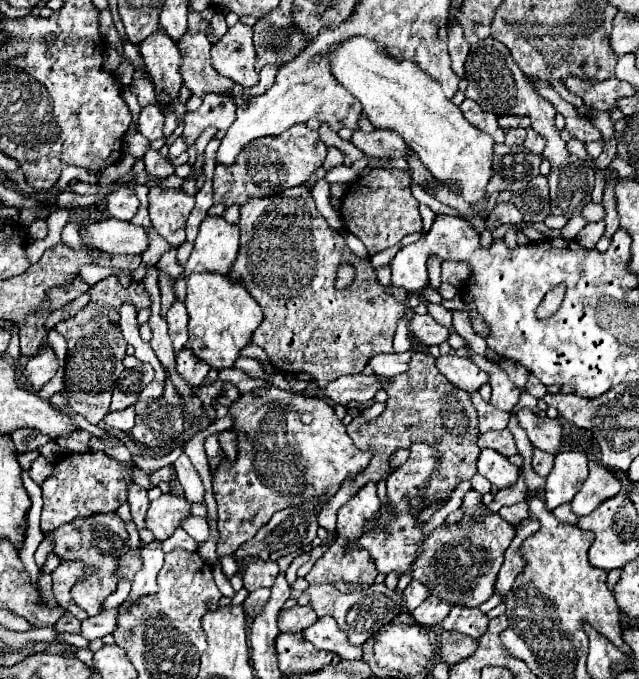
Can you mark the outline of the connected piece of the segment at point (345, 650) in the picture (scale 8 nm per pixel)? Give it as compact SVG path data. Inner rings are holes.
M330 616L318 618L318 622L310 628L306 628L304 638L312 642L318 650L328 650L338 654L344 660L362 660L362 646L354 646L348 642L346 632L342 632Z

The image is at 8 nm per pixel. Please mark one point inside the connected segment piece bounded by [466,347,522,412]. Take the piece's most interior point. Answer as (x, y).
(505, 394)

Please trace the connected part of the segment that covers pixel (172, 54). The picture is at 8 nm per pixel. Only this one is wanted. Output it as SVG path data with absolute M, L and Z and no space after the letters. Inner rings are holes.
M156 32L140 44L140 56L144 58L144 68L150 74L150 80L156 90L160 108L178 98L182 86L180 76L180 50L166 32Z

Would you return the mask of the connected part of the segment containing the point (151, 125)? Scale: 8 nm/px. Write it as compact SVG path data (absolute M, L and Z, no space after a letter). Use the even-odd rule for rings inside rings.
M146 106L140 112L140 120L138 120L138 132L152 140L162 138L162 126L164 126L164 114L158 106Z

